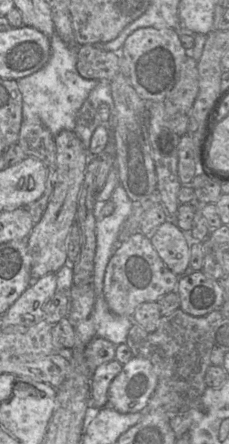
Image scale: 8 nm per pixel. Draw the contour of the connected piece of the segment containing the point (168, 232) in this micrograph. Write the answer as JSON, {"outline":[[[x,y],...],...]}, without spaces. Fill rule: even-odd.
{"outline":[[[168,219],[153,231],[150,241],[165,265],[182,276],[189,266],[190,245],[194,242],[190,232],[183,232],[174,219]]]}

